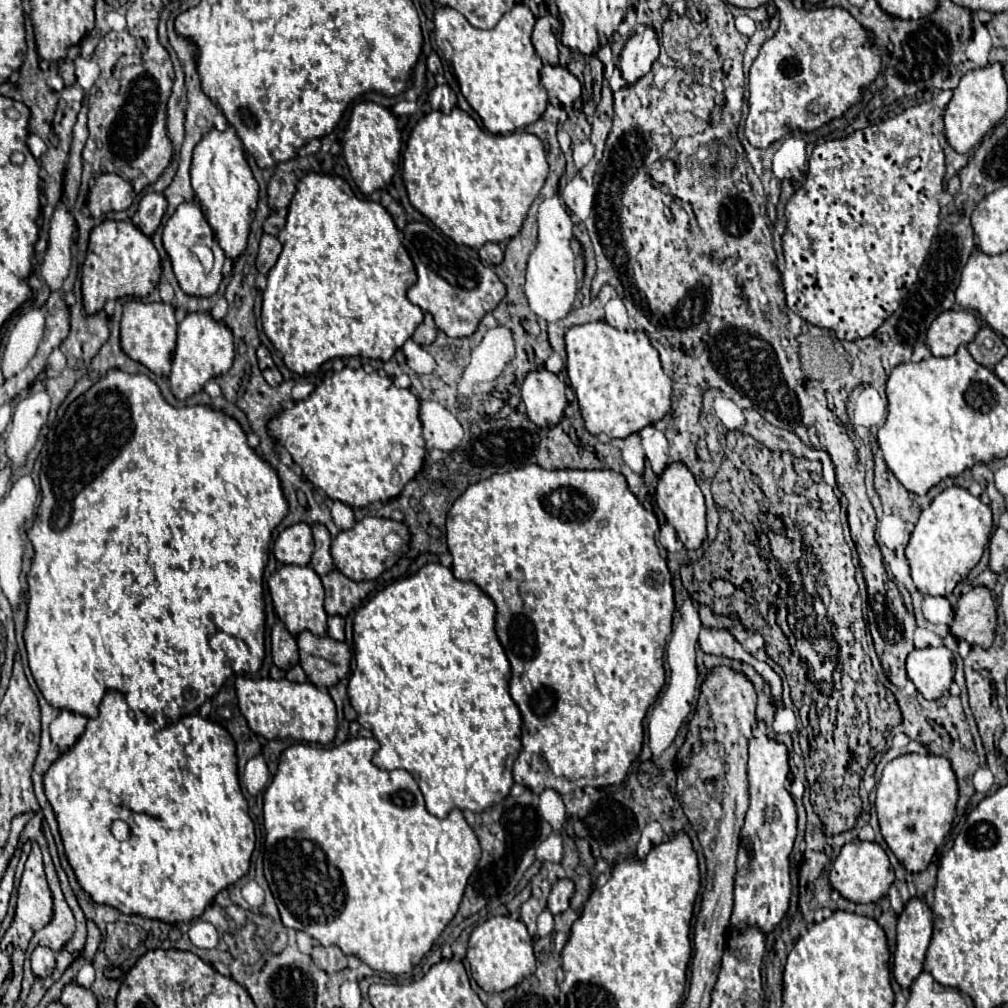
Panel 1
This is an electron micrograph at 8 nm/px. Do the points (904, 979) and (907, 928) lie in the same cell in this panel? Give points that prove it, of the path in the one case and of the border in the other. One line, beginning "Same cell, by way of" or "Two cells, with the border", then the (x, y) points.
Same cell, by way of (902, 979)

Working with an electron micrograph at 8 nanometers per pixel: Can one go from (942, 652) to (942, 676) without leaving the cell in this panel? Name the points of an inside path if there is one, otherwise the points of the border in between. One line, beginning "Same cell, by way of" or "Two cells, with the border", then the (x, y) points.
Same cell, by way of (942, 664)

